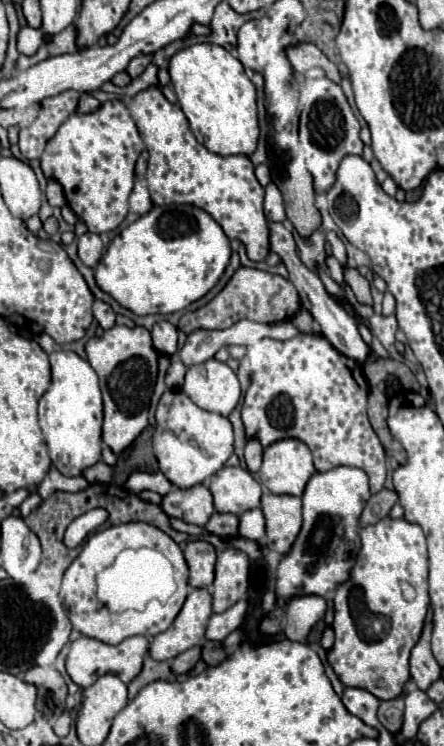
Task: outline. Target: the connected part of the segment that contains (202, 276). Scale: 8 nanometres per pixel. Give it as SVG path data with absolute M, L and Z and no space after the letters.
M191 204L155 206L109 242L95 266L95 282L119 306L137 316L173 314L217 284L229 256L229 240L207 212Z

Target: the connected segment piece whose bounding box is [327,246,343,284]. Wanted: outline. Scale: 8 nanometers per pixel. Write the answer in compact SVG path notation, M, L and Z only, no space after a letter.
M327 246L327 252L329 252L329 258L327 258L329 274L331 274L331 278L333 278L337 284L343 284L343 268L341 268L341 264L339 264L339 262L333 258L333 254L331 254L329 246Z

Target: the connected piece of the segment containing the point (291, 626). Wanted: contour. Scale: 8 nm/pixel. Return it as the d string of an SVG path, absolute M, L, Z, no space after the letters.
M319 596L293 598L287 606L285 638L293 642L305 642L309 630L323 618L325 610L327 610L325 598Z

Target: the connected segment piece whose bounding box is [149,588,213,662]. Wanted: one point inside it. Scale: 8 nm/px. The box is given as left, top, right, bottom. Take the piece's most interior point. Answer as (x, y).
(187, 631)

